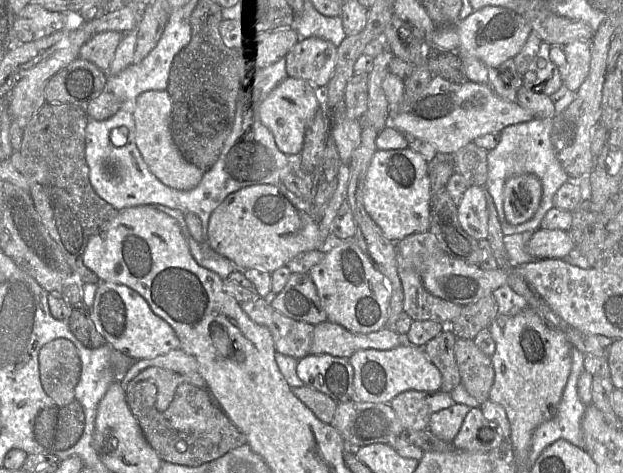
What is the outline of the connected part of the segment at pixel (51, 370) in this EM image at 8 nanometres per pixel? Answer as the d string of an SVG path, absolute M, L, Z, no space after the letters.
M58 338L45 344L39 352L40 379L45 392L51 397L51 391L73 394L81 374L81 360L75 345L68 339Z

